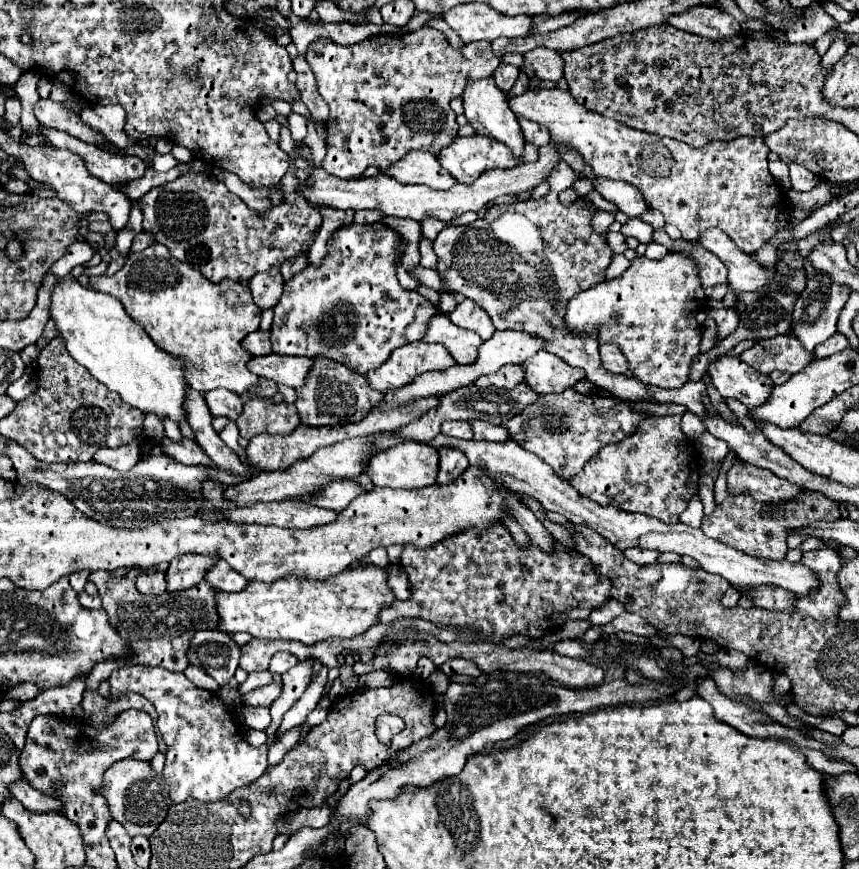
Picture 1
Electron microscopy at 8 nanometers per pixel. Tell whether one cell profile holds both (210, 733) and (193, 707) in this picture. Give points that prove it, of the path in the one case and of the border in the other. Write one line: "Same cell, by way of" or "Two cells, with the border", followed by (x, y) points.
Same cell, by way of (214, 732)

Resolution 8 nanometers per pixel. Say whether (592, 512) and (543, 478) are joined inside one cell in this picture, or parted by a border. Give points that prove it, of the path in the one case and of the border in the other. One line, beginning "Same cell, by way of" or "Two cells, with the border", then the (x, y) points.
Same cell, by way of (567, 505)

